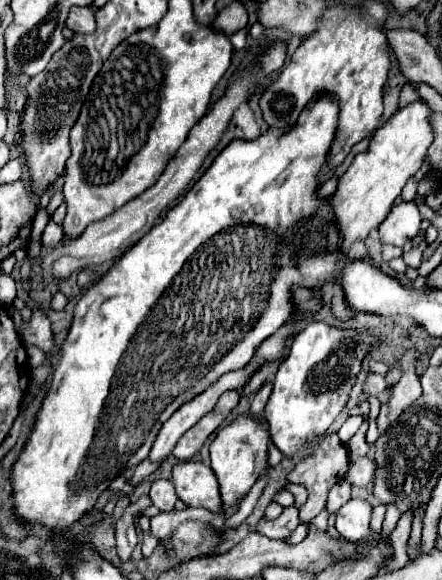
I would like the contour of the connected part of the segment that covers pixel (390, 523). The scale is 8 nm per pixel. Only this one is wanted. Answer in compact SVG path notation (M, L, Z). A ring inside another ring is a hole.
M387 505L387 513L385 513L385 525L383 525L383 533L391 533L391 529L397 525L401 513L397 511L397 507Z

